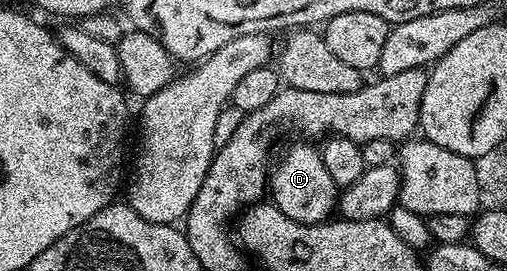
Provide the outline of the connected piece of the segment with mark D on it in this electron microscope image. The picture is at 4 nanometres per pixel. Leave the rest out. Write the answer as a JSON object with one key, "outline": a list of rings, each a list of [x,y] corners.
{"outline":[[[308,141],[292,144],[279,159],[278,163],[273,164],[269,172],[269,194],[271,202],[279,207],[287,218],[294,219],[298,223],[316,225],[319,222],[329,220],[337,210],[339,204],[340,187],[334,183],[330,173],[326,170],[323,154]]]}

